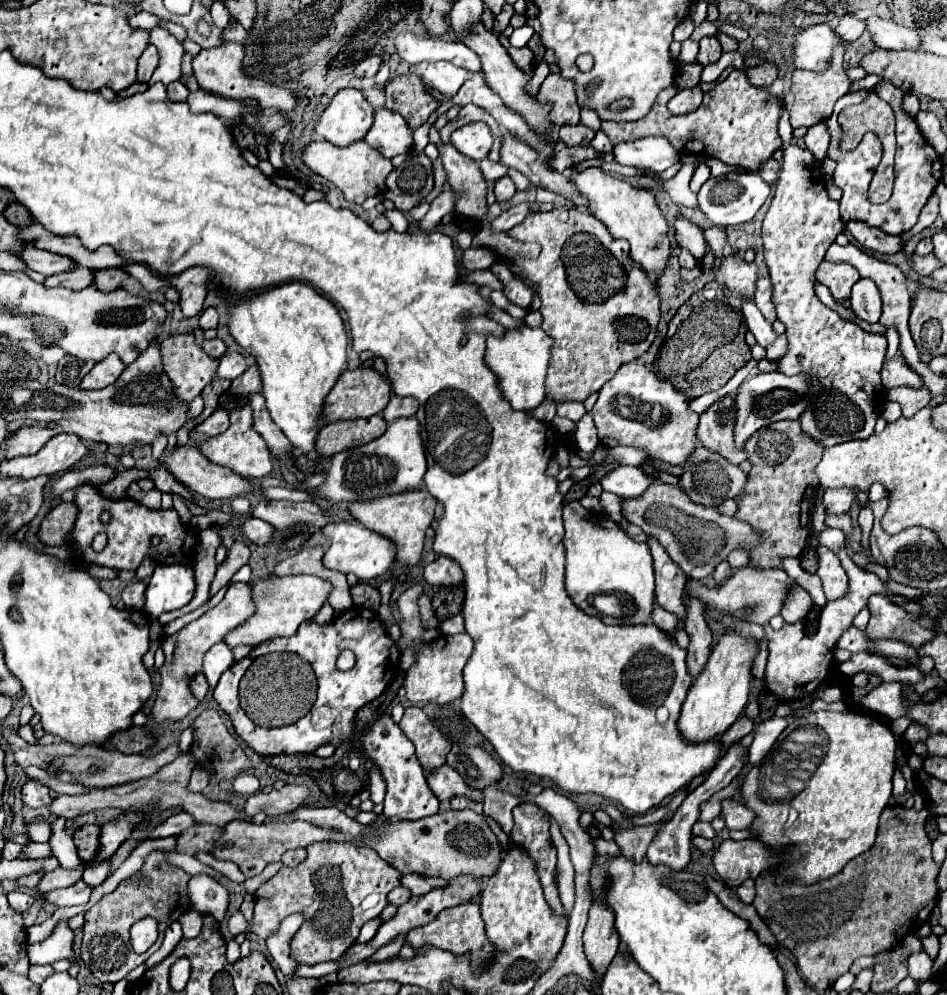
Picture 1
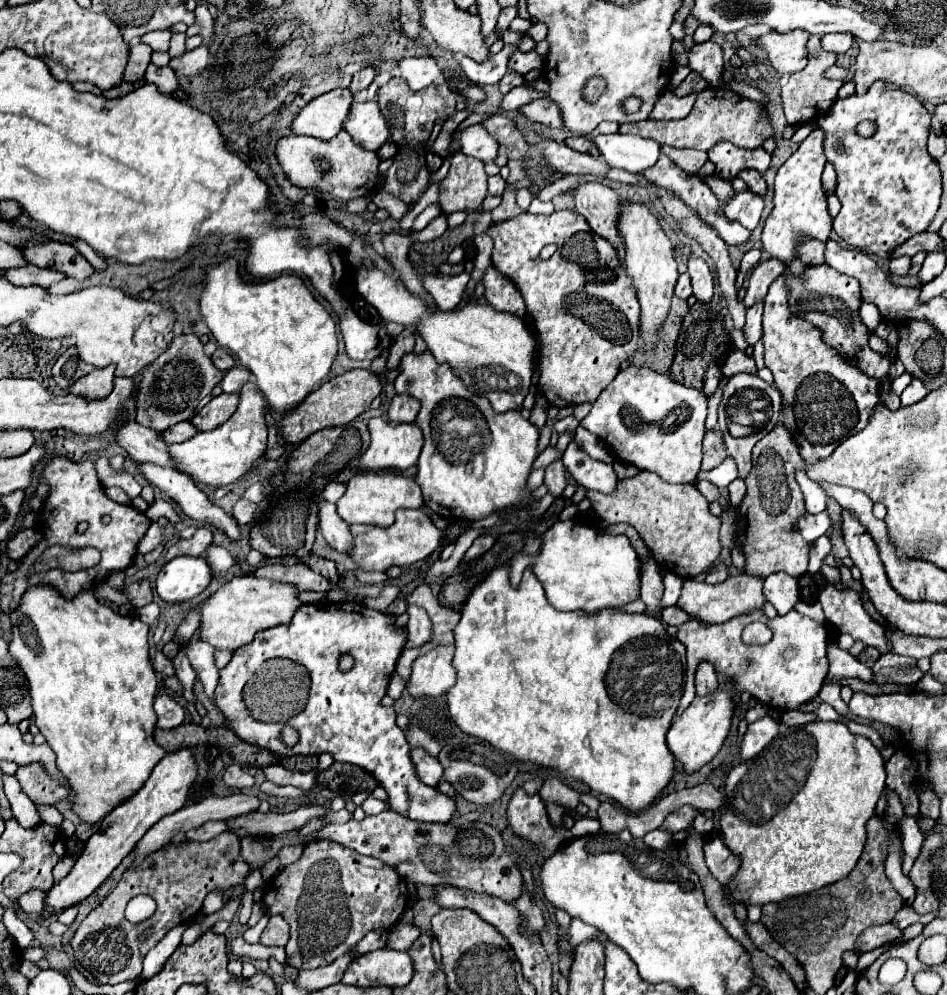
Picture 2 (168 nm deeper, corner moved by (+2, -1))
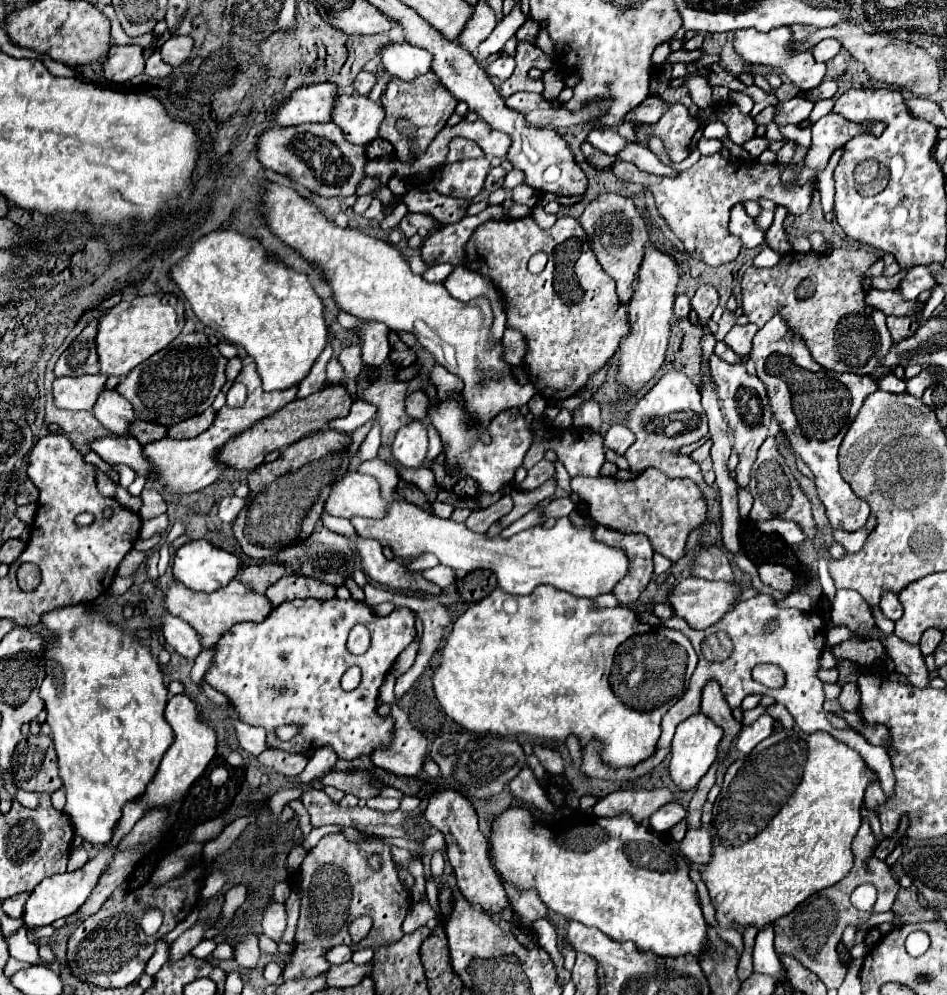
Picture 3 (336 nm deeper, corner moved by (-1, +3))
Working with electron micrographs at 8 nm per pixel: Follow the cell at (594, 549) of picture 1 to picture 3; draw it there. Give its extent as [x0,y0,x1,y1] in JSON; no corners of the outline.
[352,500,628,598]

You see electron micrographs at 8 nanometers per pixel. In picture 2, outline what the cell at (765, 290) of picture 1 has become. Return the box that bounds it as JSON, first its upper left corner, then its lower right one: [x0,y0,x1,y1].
[743,302,763,346]

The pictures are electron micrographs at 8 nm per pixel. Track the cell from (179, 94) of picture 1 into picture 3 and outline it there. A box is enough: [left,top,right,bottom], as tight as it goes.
[144,50,172,78]

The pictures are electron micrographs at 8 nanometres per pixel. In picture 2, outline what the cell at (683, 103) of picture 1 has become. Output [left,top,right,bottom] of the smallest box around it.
[649,90,697,120]

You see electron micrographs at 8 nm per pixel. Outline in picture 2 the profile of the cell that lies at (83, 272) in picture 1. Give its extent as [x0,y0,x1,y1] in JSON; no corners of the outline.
[3,264,63,286]

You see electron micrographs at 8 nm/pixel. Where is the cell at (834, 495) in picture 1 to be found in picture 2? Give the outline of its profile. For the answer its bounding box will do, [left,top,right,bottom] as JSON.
[795,512,831,544]

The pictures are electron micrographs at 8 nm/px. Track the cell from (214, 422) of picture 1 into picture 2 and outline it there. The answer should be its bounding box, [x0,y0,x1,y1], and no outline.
[159,422,195,444]

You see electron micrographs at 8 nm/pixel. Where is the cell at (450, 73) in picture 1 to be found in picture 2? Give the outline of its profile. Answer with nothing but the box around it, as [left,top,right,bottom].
[399,58,443,90]

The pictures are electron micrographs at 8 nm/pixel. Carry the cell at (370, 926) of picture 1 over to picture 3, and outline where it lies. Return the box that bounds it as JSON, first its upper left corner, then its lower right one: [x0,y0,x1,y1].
[326,944,354,964]

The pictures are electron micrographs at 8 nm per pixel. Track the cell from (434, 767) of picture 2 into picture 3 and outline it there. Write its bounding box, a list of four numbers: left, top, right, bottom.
[370,674,430,778]

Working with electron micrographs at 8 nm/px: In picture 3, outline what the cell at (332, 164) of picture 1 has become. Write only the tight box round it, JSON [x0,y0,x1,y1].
[258,122,368,196]

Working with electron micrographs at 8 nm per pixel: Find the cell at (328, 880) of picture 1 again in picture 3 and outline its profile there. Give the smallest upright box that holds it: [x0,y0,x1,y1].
[284,834,412,978]

